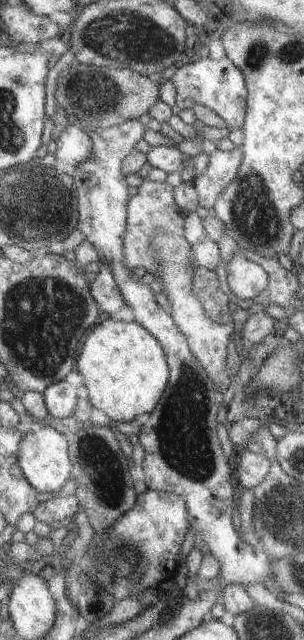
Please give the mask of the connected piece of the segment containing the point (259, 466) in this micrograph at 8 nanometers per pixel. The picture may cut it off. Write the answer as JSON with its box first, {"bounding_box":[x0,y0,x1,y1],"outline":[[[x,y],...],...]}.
{"bounding_box":[233,451,271,489],"outline":[[[248,451],[238,453],[240,461],[234,465],[236,470],[233,472],[235,486],[251,489],[264,479],[271,464],[264,454]]]}

